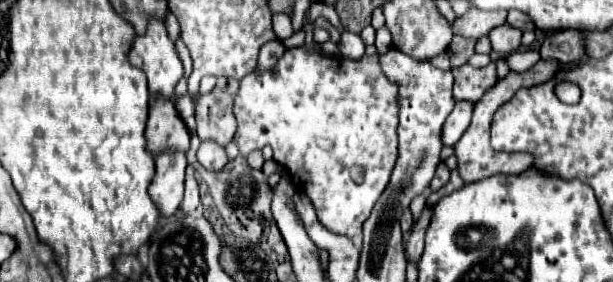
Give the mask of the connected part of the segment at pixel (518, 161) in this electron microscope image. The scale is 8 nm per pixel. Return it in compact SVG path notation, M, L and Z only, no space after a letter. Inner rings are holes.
M539 60L531 70L527 72L509 72L505 78L497 80L497 84L487 90L483 94L483 98L475 104L475 110L473 110L473 122L471 126L465 130L465 134L461 136L461 140L455 144L455 156L459 160L459 172L461 172L461 178L465 180L465 184L471 184L471 182L477 182L477 180L483 180L483 178L489 178L489 176L495 176L495 174L521 174L525 172L531 164L533 164L533 156L529 152L495 152L489 144L489 128L491 128L491 120L493 120L493 114L495 110L509 102L513 98L513 94L523 88L523 86L535 86L535 84L543 84L547 80L551 80L557 70L559 70L559 62L557 60Z

